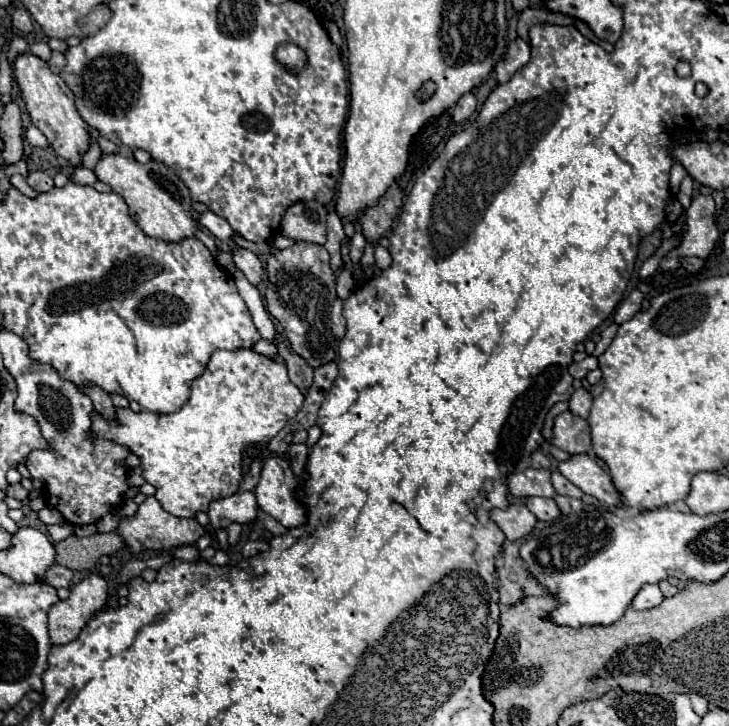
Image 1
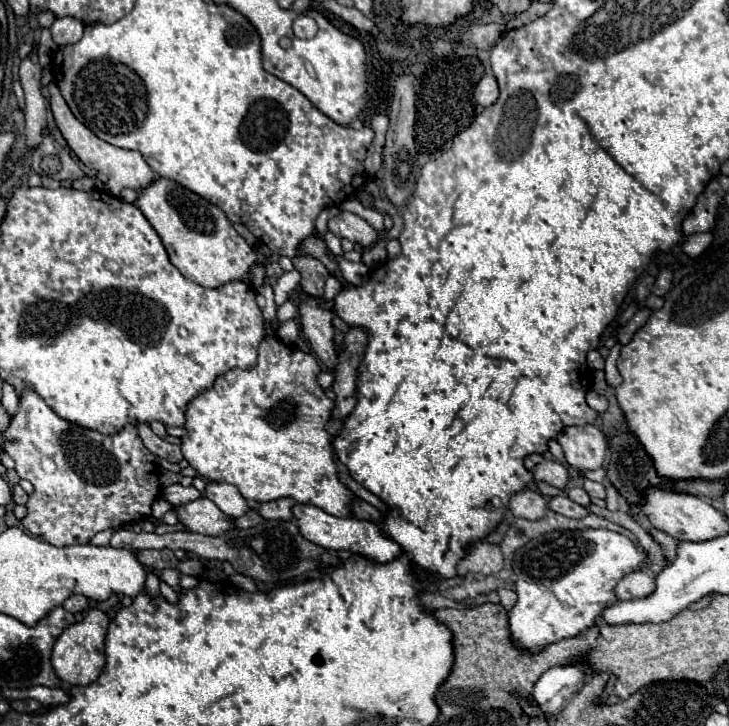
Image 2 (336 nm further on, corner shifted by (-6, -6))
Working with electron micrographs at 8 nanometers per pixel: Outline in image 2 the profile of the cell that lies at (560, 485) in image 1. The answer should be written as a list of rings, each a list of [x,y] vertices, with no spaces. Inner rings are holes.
[[[584,481],[584,491],[594,499],[594,497],[600,497],[600,499],[604,499],[606,497],[606,489],[604,489],[604,485],[602,483],[596,483],[596,481]]]

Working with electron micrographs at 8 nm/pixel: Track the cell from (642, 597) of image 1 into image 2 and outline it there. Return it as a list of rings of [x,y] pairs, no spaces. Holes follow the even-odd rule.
[[[636,571],[620,579],[616,587],[616,597],[622,599],[638,599],[638,595],[650,595],[654,591],[654,577],[644,571]]]

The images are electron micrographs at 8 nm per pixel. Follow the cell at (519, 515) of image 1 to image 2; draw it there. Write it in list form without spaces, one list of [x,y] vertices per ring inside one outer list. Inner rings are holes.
[[[524,489],[520,493],[516,493],[510,503],[508,503],[510,511],[514,517],[522,517],[522,519],[542,519],[548,511],[548,503],[546,499],[536,493],[536,491],[530,491],[530,489]]]

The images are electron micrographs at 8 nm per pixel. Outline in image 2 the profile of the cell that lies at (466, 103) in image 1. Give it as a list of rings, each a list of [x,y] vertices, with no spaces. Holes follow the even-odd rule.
[[[484,75],[478,81],[478,85],[474,89],[474,99],[482,107],[490,107],[498,99],[498,83],[496,83],[494,75]]]

